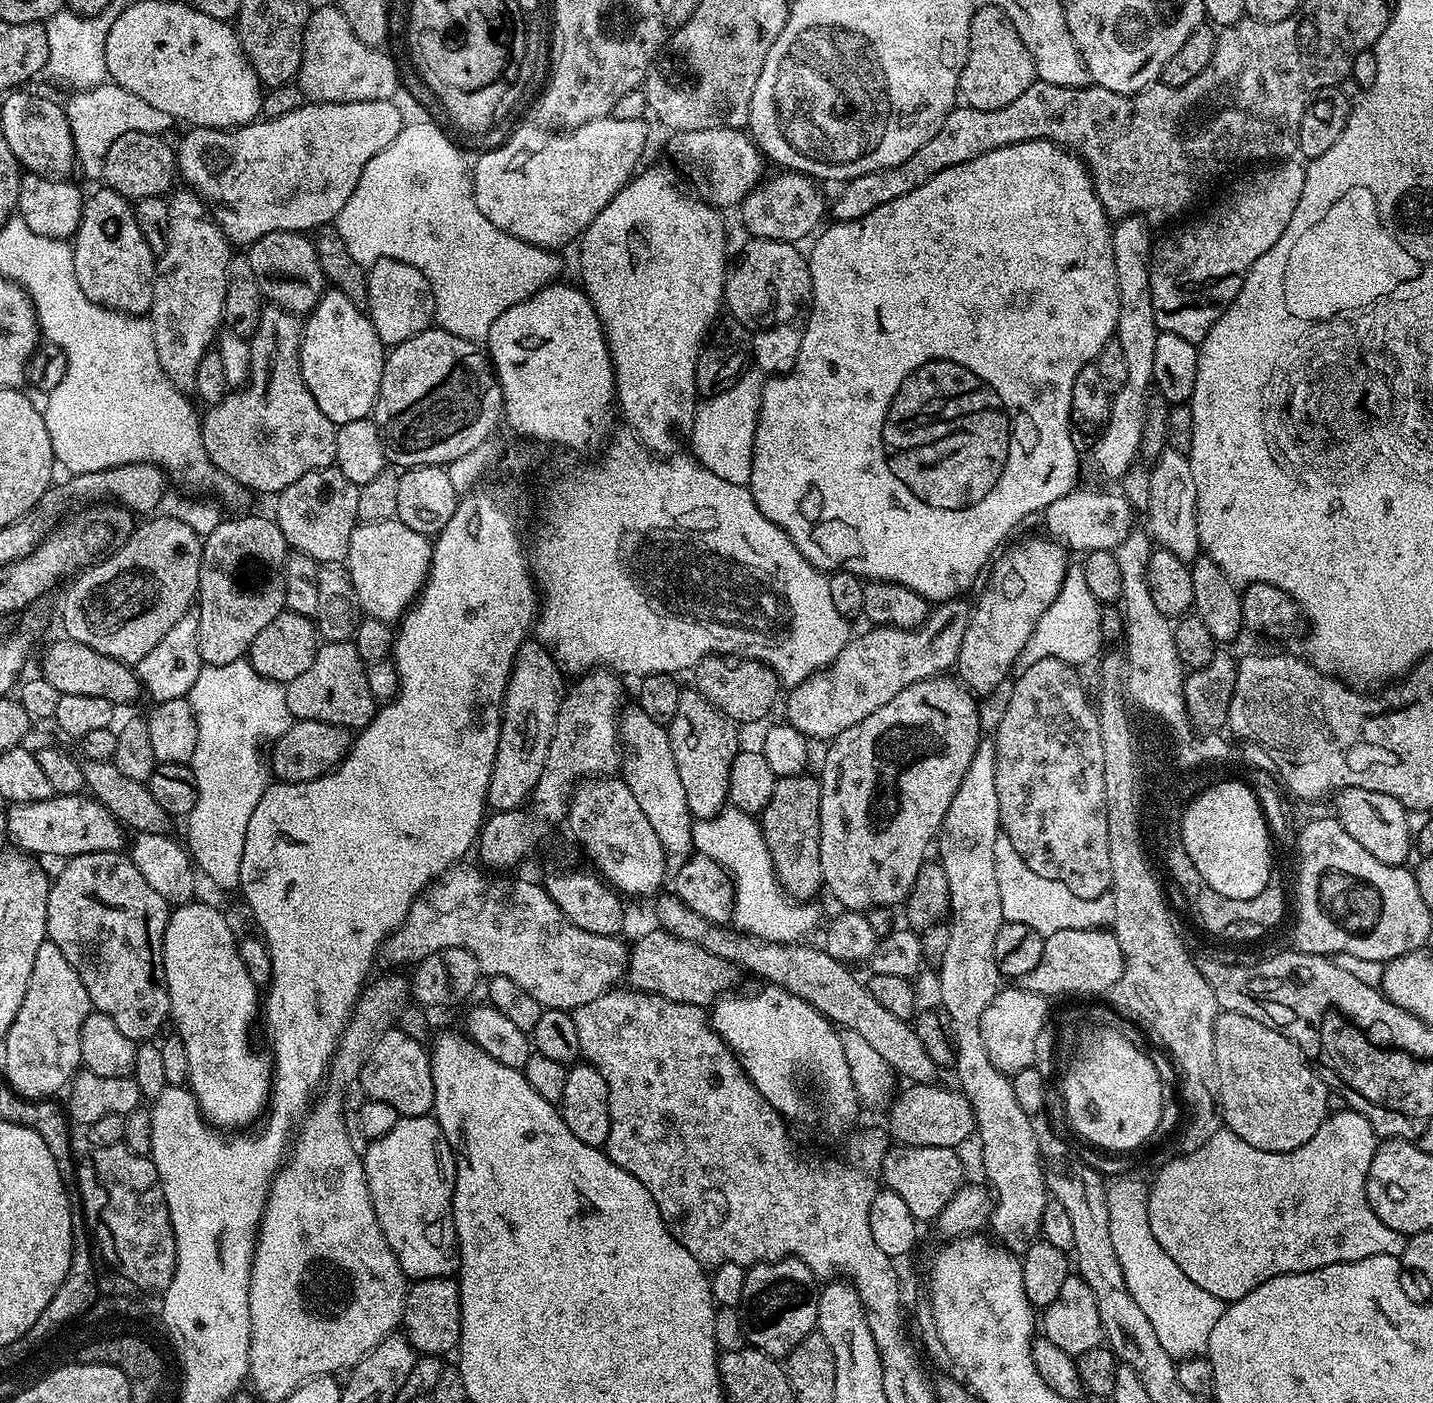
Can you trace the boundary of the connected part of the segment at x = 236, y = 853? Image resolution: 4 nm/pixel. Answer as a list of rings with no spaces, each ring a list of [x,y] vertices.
[[[241,658],[226,662],[226,666],[204,664],[186,699],[190,702],[194,718],[198,722],[198,750],[194,750],[190,765],[198,782],[198,802],[186,817],[190,855],[195,867],[208,875],[210,883],[217,884],[220,888],[236,890],[240,886],[246,826],[250,823],[250,814],[254,814],[254,806],[258,806],[258,802],[266,794],[266,760],[265,757],[264,760],[260,757],[260,743],[263,740],[275,742],[282,734],[286,734],[286,730],[294,722],[290,706],[286,706],[286,687],[276,680],[258,674],[258,670],[254,670],[247,658]]]

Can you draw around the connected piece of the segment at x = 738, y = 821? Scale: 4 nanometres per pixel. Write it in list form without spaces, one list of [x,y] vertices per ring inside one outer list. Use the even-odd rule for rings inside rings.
[[[728,806],[714,818],[696,820],[692,826],[692,847],[699,855],[714,858],[714,862],[721,864],[732,877],[736,905],[731,923],[739,931],[770,944],[795,944],[819,926],[820,912],[815,903],[789,898],[778,882],[764,830],[755,815]]]

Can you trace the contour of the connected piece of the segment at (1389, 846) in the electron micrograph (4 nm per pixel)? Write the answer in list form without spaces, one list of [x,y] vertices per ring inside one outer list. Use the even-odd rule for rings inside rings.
[[[1346,787],[1339,789],[1336,798],[1340,825],[1346,834],[1350,834],[1350,838],[1354,838],[1354,842],[1362,842],[1362,847],[1369,854],[1374,854],[1378,862],[1403,865],[1407,861],[1404,859],[1408,851],[1411,853],[1414,848],[1414,834],[1406,830],[1406,814],[1409,809],[1398,802],[1398,798],[1390,798],[1390,794],[1378,794],[1378,790]]]

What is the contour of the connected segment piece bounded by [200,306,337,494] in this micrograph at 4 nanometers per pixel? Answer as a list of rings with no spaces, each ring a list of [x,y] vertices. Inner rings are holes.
[[[275,306],[265,307],[264,312],[260,315],[260,321],[254,330],[254,334],[248,340],[248,349],[250,350],[250,374],[248,375],[247,384],[243,385],[239,390],[229,391],[228,395],[222,398],[222,402],[211,405],[211,407],[207,409],[208,413],[203,413],[200,421],[202,446],[206,450],[210,462],[214,462],[214,466],[218,466],[218,470],[222,470],[227,476],[234,478],[234,482],[241,484],[249,493],[272,492],[271,494],[279,494],[282,490],[286,490],[286,486],[290,486],[290,482],[298,482],[298,478],[302,478],[302,474],[310,474],[319,468],[330,468],[336,463],[334,442],[336,441],[337,425],[332,424],[330,418],[326,418],[326,414],[322,414],[322,410],[318,410],[318,402],[314,402],[314,394],[310,394],[310,390],[302,378],[302,370],[300,369],[301,335],[301,321],[297,319],[293,313],[288,312],[284,308],[277,308]]]

